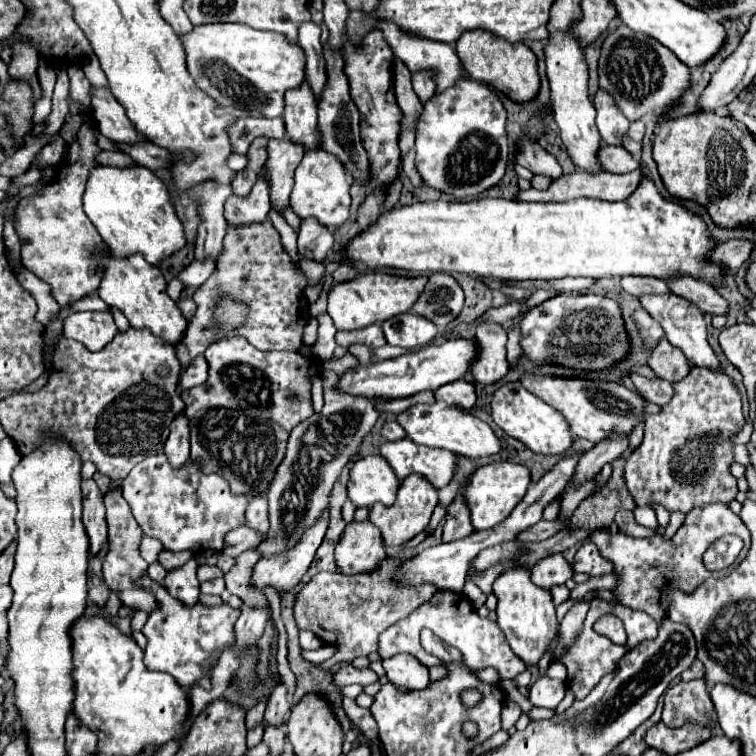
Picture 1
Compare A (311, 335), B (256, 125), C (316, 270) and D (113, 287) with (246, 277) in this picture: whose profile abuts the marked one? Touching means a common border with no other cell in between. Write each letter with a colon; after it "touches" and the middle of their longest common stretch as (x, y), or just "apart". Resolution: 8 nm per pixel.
A: touches (303, 331)
B: apart
C: touches (304, 275)
D: touches (185, 333)

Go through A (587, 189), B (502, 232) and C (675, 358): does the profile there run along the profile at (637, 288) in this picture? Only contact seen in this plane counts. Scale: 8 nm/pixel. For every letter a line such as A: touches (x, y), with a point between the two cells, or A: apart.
A: apart
B: touches (647, 277)
C: apart

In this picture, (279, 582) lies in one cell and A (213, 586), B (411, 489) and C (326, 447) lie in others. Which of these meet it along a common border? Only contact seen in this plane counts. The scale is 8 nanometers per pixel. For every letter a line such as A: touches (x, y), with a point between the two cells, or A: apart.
A: apart
B: apart
C: touches (299, 537)

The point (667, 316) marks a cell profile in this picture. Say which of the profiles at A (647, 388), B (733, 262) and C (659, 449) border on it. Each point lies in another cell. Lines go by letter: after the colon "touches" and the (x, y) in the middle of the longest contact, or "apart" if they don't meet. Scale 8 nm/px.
A: apart
B: apart
C: touches (707, 369)

